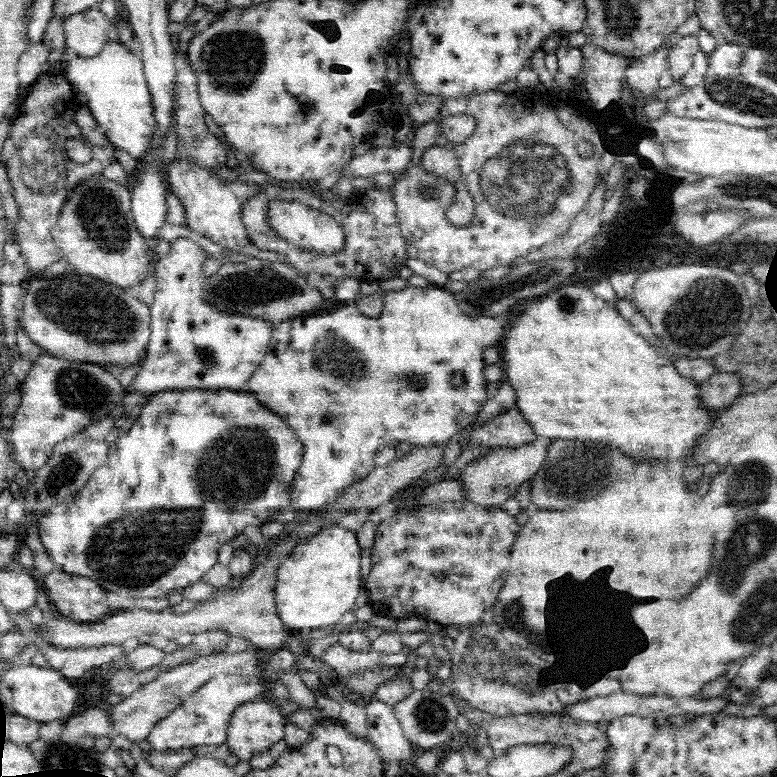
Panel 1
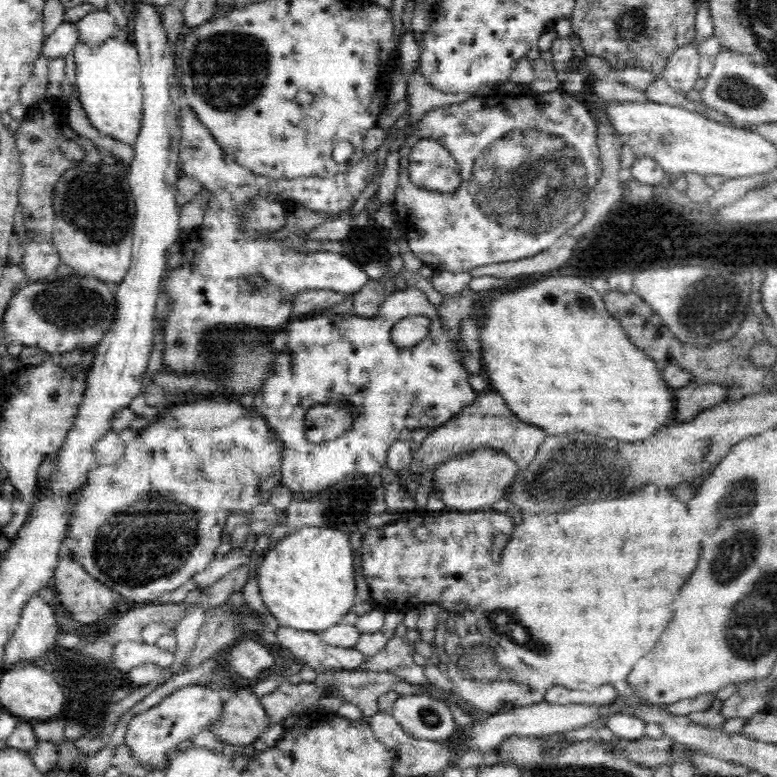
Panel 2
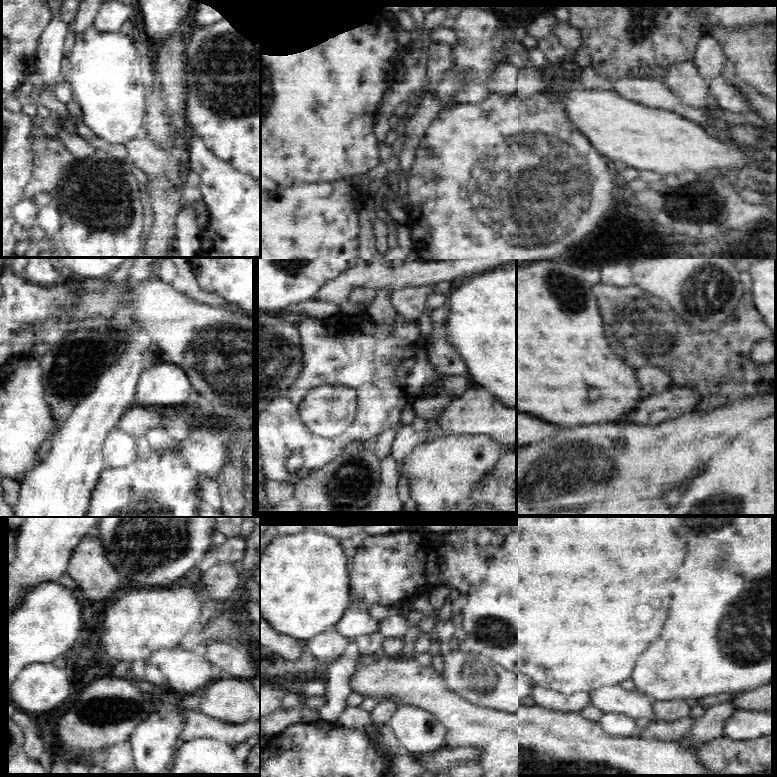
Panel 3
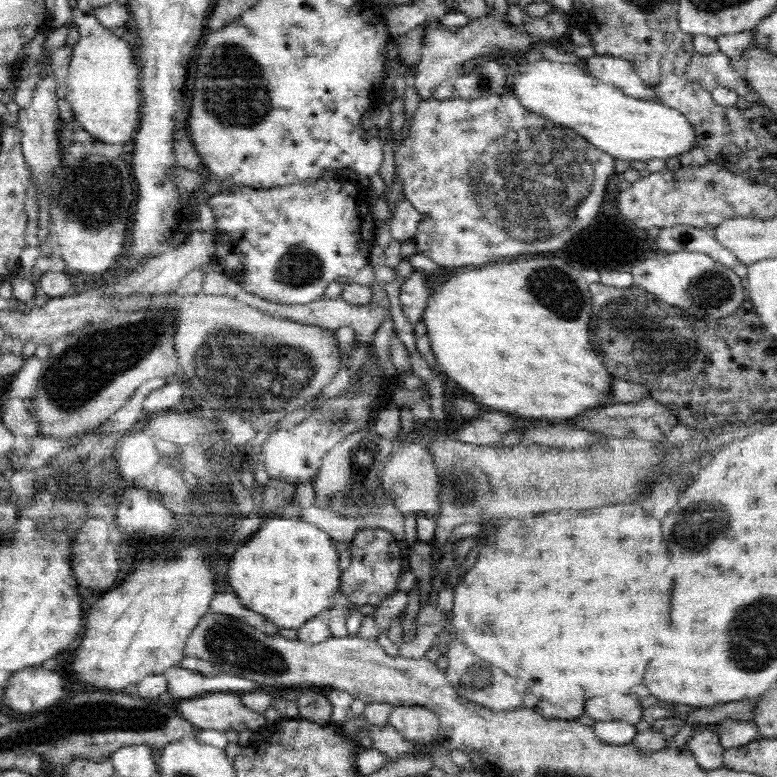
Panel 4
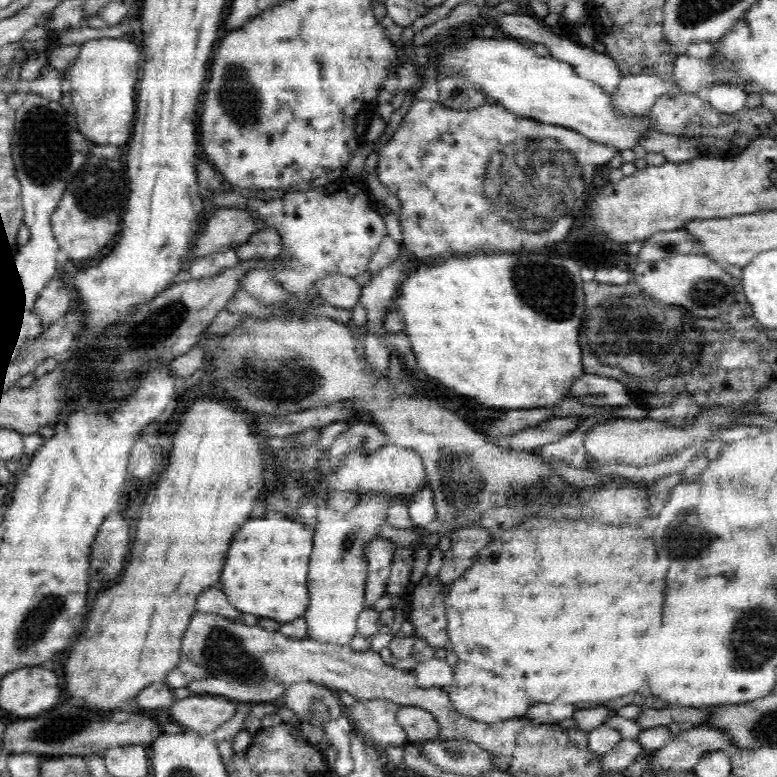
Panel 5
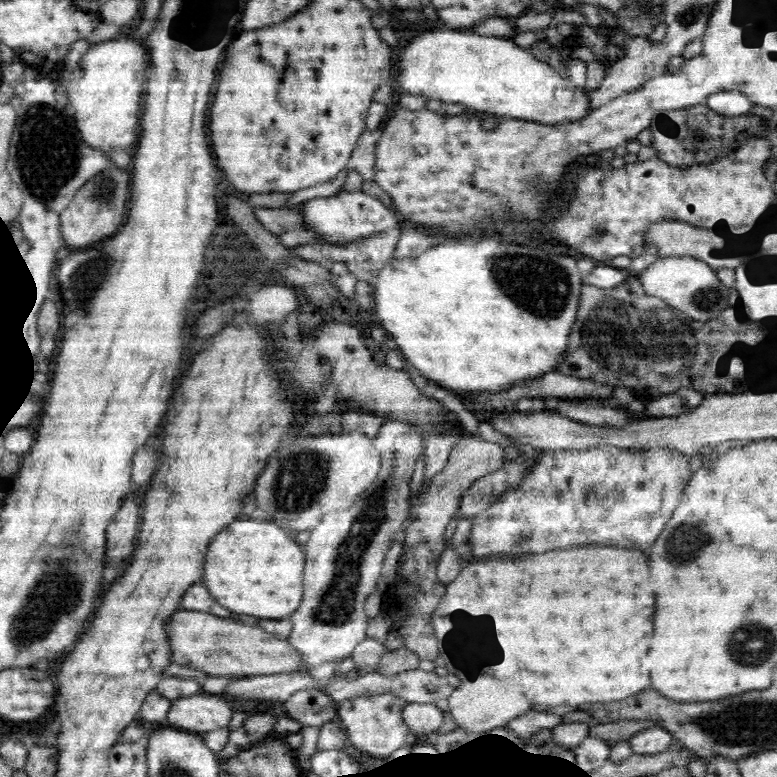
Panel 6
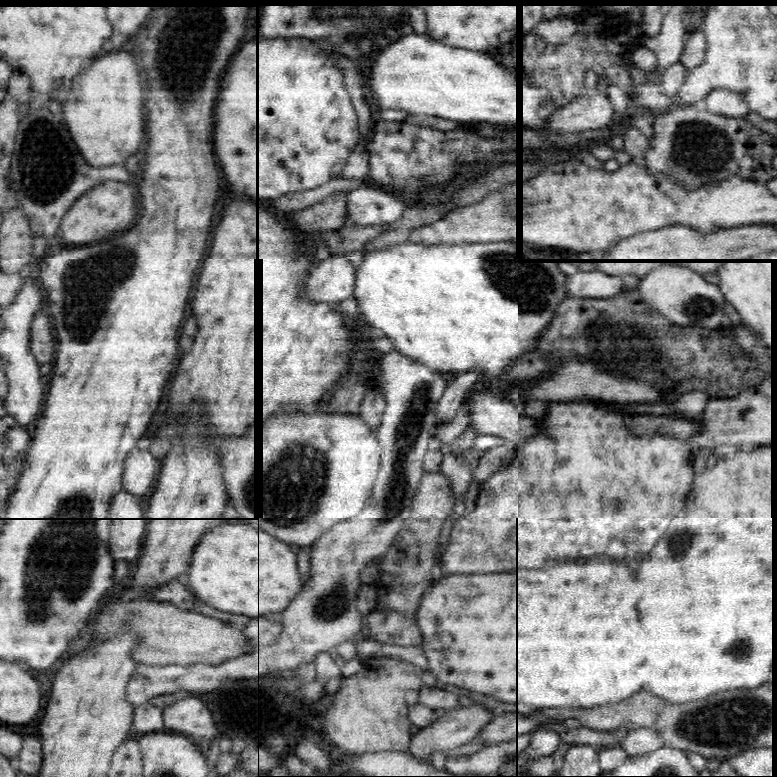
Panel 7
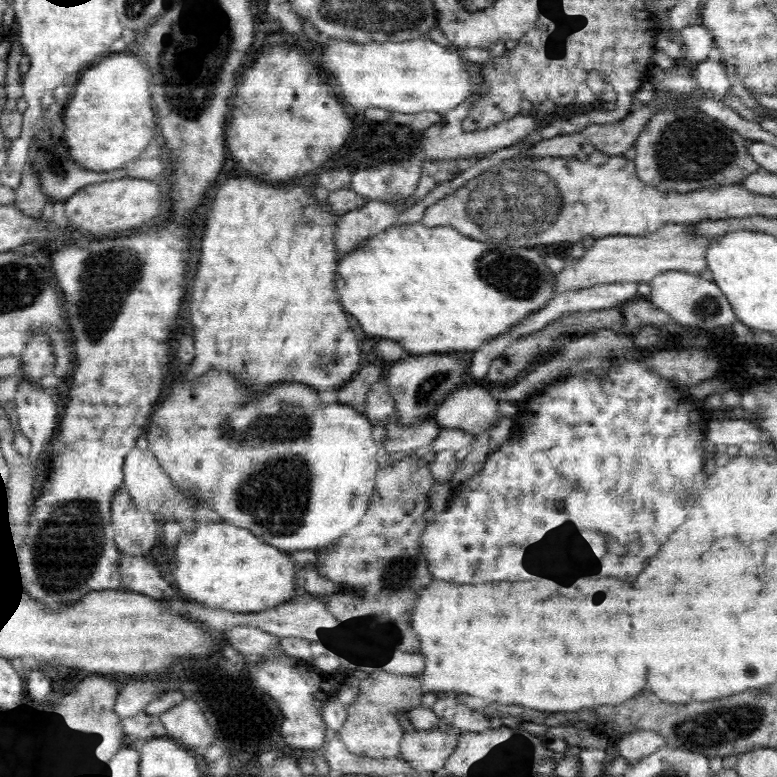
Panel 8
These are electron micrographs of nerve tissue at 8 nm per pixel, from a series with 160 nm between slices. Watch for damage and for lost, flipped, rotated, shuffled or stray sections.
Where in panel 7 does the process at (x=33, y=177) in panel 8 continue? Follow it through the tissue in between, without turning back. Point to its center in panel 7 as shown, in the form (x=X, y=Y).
(x=15, y=237)

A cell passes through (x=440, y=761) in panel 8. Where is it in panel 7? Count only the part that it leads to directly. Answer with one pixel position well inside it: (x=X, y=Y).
(x=460, y=725)

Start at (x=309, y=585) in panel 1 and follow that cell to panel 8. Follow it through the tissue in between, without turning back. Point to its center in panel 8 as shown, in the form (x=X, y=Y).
(x=221, y=565)

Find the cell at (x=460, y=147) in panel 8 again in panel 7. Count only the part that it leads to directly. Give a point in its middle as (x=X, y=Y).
(x=591, y=109)

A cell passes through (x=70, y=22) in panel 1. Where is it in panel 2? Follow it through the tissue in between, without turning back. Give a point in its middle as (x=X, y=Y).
(x=100, y=25)

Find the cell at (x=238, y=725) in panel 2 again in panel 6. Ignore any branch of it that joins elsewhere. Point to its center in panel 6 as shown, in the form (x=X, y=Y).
(x=196, y=714)

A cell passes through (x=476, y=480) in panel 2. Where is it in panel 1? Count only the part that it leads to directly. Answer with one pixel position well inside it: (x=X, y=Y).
(x=489, y=482)

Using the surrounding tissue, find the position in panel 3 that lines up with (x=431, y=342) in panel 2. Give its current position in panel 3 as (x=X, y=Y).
(x=427, y=334)

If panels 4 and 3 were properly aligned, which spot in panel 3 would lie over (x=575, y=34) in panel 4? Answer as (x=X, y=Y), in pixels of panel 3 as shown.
(x=574, y=41)

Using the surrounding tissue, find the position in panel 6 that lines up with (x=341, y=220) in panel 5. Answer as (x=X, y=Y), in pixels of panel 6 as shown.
(x=341, y=220)

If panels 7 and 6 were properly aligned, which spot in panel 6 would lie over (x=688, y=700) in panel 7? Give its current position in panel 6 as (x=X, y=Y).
(x=693, y=702)

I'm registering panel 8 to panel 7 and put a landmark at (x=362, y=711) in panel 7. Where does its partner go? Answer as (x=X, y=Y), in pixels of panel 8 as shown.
(x=364, y=713)

